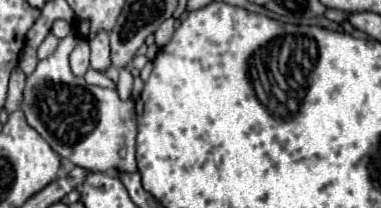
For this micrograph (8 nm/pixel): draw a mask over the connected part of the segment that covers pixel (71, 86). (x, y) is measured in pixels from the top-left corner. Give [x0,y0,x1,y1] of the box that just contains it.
[21,21,135,173]

